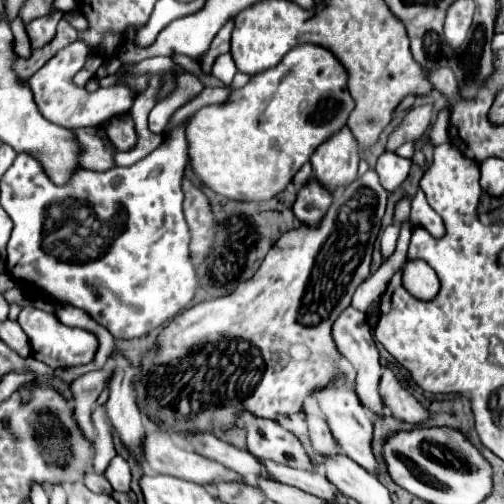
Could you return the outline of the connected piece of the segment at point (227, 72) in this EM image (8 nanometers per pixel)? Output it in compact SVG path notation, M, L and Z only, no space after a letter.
M223 54L223 56L219 56L217 60L215 60L215 64L213 64L213 72L211 72L217 80L221 80L223 84L231 84L231 80L233 80L233 76L237 74L237 68L235 68L235 64L233 64L233 58L229 56L229 54Z

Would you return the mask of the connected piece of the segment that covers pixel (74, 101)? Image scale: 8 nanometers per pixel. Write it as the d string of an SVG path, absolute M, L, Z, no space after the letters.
M75 42L75 44L67 46L65 50L59 50L59 54L55 58L51 58L41 70L37 70L27 80L29 88L33 90L35 102L39 106L39 112L49 122L53 122L57 126L65 126L65 128L83 128L83 126L99 124L115 114L127 112L133 106L133 98L137 92L129 90L123 84L115 84L111 88L101 88L101 90L95 90L93 94L87 92L85 88L77 88L73 84L74 75L83 68L90 53L89 48L83 42Z

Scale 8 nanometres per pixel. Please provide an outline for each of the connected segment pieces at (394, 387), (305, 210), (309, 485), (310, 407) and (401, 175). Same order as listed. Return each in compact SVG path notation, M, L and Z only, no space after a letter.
M389 368L383 370L379 392L383 396L383 402L387 404L387 410L403 422L423 424L431 416L429 410L425 406L421 406L417 398L413 398L407 390L403 390L403 386L399 384L399 380L395 378L395 374Z
M309 178L309 182L297 194L293 212L299 222L315 226L327 214L331 200L333 200L333 192L325 190L323 184L317 182L317 178Z
M265 460L263 462L265 468L277 478L277 480L285 480L285 484L289 486L295 486L295 488L301 488L317 498L323 498L323 500L335 500L335 486L331 486L331 482L321 476L321 474L315 474L315 472L303 472L303 470L293 470L293 468L287 468L287 466L281 466L281 464L271 464L271 460Z
M313 398L307 400L305 404L305 416L309 424L309 434L311 434L311 446L317 454L321 456L334 456L337 453L337 445L327 422L319 416L317 402Z
M385 150L385 152L379 156L375 170L377 170L379 178L381 178L381 186L383 186L387 192L393 192L393 190L397 190L397 188L405 182L407 174L409 174L409 170L411 170L411 160L399 158L397 154Z

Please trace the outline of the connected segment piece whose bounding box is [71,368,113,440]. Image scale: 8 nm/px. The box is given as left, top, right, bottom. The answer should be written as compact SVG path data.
M103 368L97 372L89 372L71 384L73 402L75 402L75 420L77 420L79 428L83 428L83 434L89 440L95 438L95 430L91 424L91 410L95 408L97 396L109 386L111 376L113 376L113 370Z

